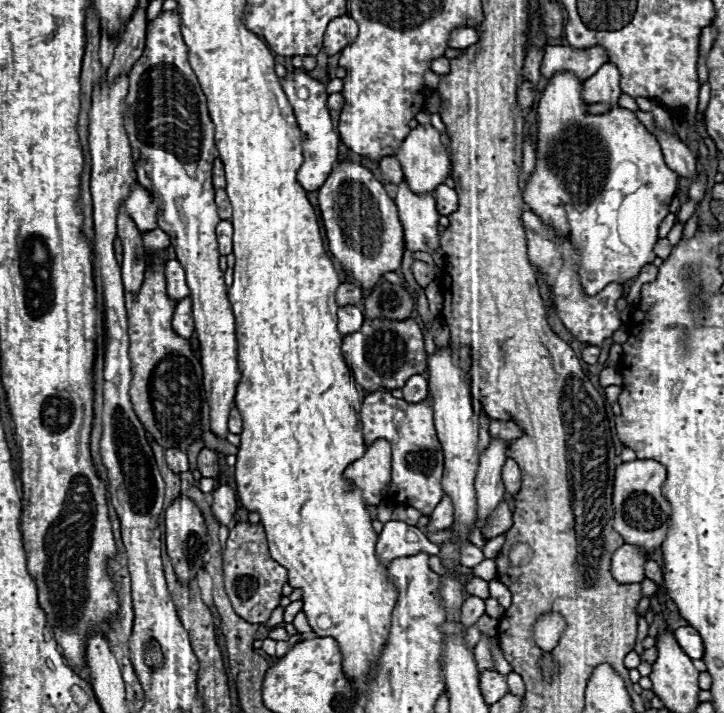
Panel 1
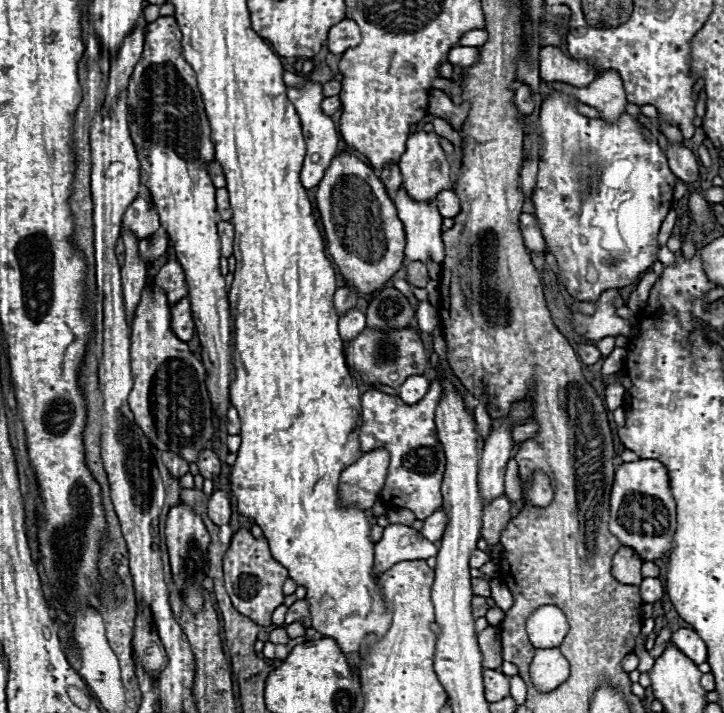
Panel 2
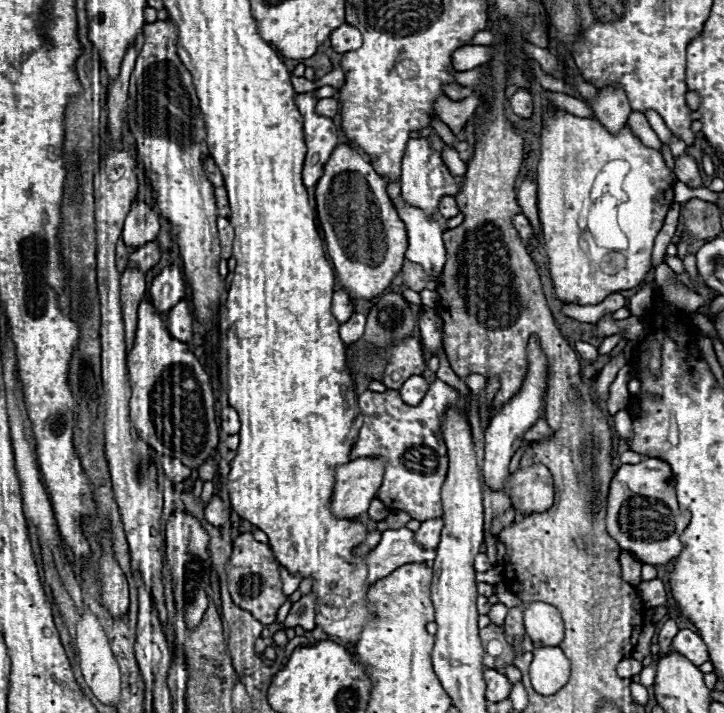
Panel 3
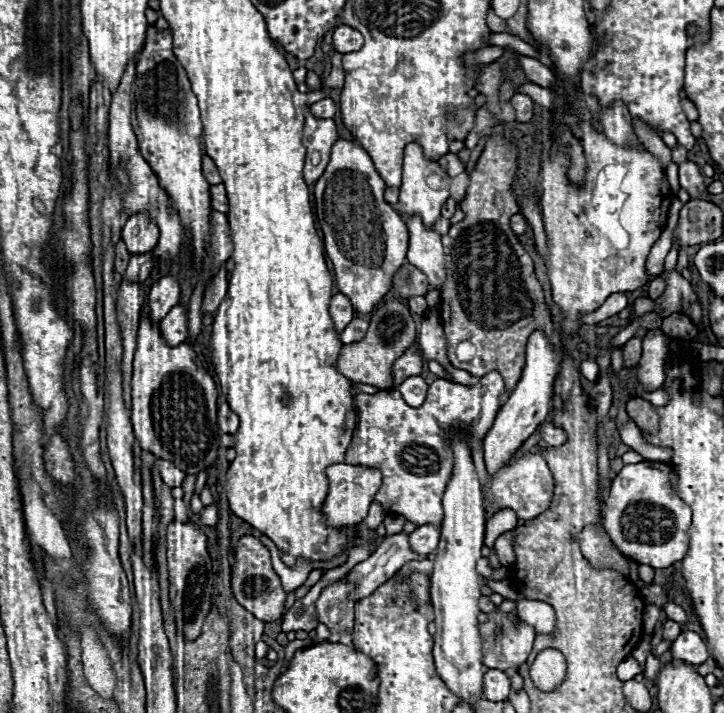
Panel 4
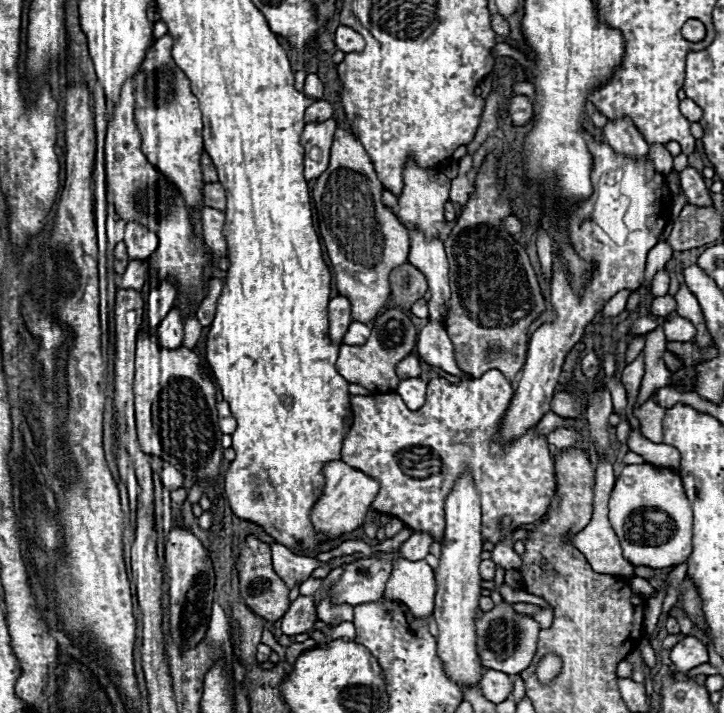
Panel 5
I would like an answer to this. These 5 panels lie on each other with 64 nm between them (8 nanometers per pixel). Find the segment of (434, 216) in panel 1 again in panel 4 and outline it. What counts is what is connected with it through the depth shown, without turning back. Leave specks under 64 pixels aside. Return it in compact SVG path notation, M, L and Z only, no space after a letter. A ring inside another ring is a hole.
M416 216L408 218L408 232L410 232L410 248L408 248L408 262L420 268L432 286L432 290L442 292L446 280L446 260L440 234L436 230L424 228Z

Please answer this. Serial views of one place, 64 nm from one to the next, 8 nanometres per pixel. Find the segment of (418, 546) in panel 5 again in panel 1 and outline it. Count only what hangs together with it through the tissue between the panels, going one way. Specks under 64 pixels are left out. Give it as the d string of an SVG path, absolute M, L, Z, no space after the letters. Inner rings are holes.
M444 496L440 500L440 504L434 508L434 512L430 514L430 522L428 522L428 532L440 532L450 528L452 524L452 502L448 500L448 496Z

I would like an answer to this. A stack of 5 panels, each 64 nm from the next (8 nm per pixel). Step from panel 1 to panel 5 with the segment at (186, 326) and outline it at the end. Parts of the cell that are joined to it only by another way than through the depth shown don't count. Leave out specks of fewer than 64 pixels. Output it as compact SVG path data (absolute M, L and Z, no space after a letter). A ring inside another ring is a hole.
M172 308L172 312L168 312L168 316L156 328L156 340L162 348L176 350L182 346L182 338L184 338L182 314L178 308Z

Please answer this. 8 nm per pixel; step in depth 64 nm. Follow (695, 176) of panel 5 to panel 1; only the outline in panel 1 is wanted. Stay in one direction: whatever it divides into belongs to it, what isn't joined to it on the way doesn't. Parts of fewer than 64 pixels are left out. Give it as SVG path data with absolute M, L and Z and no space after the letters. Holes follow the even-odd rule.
M656 128L656 140L662 146L662 154L664 154L666 164L676 174L680 174L682 178L694 178L696 176L696 156L680 138L666 134L666 132Z

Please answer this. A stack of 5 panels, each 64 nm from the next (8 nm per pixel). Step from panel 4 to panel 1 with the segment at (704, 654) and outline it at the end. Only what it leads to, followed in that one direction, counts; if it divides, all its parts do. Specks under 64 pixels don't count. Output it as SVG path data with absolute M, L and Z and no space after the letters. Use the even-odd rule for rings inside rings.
M684 626L674 630L674 638L680 644L680 648L692 658L692 660L702 660L704 656L704 644L700 634L692 626Z

